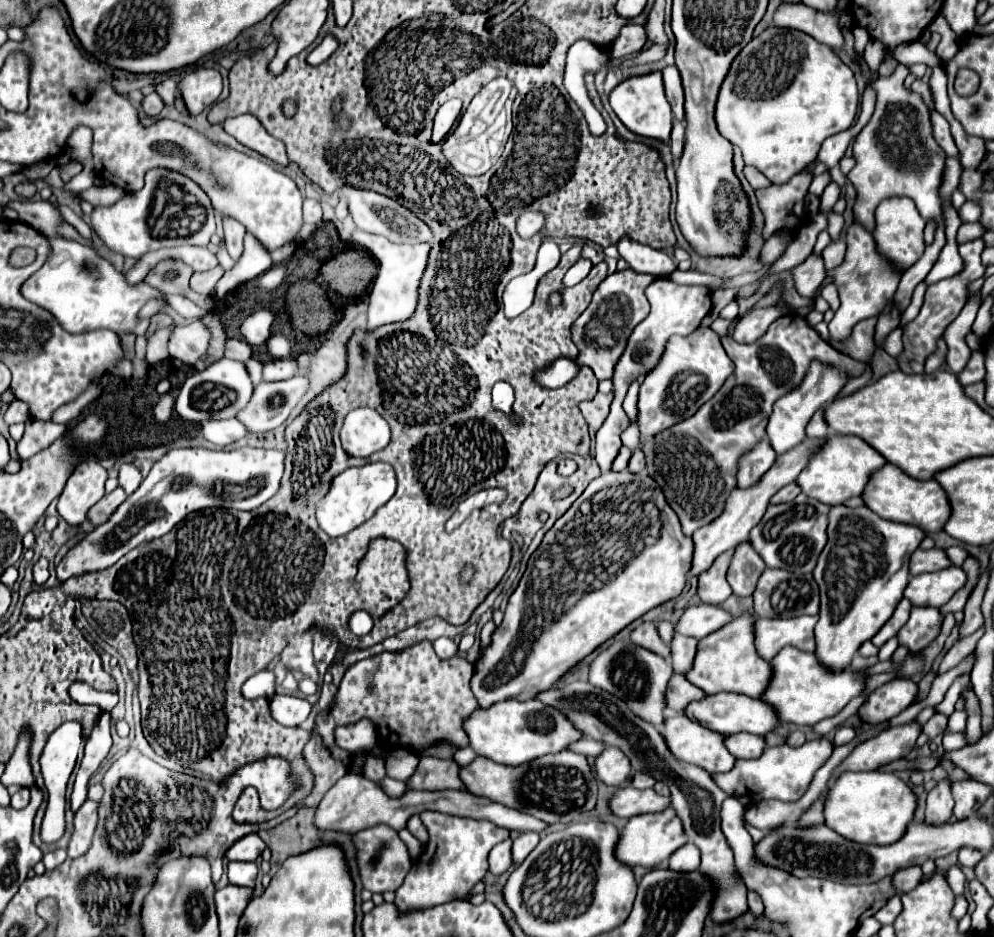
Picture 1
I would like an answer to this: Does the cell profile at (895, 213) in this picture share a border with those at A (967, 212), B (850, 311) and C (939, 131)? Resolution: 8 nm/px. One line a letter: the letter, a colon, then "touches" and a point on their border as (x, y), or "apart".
A: apart
B: touches (882, 255)
C: apart

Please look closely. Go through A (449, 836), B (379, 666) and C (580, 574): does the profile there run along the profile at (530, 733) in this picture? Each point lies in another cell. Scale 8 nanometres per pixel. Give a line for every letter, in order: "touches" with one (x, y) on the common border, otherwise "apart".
A: apart
B: touches (465, 726)
C: touches (504, 700)

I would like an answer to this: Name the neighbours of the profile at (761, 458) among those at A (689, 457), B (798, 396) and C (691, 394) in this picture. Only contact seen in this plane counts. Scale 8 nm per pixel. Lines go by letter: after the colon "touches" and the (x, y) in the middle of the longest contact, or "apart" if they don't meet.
A: touches (742, 456)
B: touches (770, 446)
C: apart

